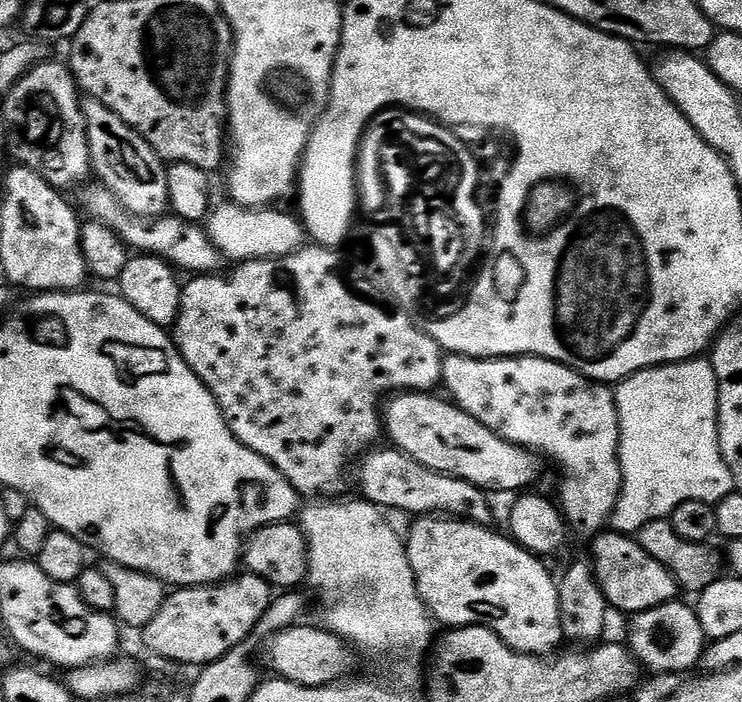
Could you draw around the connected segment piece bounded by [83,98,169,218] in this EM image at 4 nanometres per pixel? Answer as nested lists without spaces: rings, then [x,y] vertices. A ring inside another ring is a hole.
[[[91,98],[83,101],[86,138],[92,159],[92,170],[103,187],[114,194],[118,203],[131,214],[145,218],[159,218],[169,211],[168,187],[166,178],[168,168],[165,161],[138,135],[110,106]]]

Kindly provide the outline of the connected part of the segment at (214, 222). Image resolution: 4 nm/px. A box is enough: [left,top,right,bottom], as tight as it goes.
[206,202,306,262]

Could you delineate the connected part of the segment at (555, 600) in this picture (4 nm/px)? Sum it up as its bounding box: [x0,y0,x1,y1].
[406,514,564,656]

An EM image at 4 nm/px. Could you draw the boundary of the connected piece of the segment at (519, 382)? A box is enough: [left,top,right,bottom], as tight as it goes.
[443,355,624,538]

